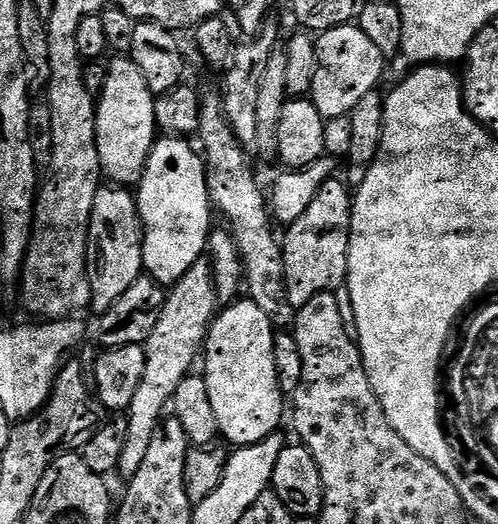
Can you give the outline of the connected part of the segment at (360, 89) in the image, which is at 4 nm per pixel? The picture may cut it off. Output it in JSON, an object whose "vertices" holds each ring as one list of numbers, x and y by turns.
{"vertices":[[358,25,334,27,322,32,315,39,317,49,317,77,313,77,311,102,317,105,324,120,350,115,353,105,365,97,365,93,376,90,383,75,385,58,373,41]]}

